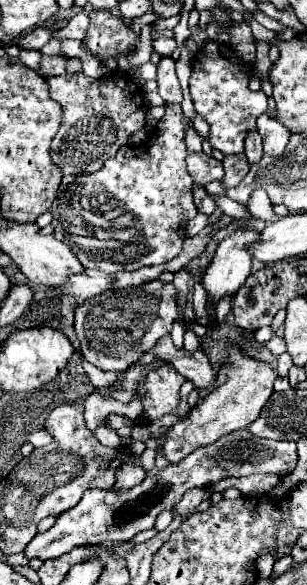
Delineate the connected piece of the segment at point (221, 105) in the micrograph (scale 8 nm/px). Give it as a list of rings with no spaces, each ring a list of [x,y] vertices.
[[[209,40],[193,60],[193,72],[189,78],[189,92],[193,106],[199,116],[211,126],[209,144],[211,148],[227,154],[241,154],[249,132],[253,132],[255,120],[267,110],[267,96],[263,90],[249,90],[249,70],[241,56],[235,54],[227,44],[217,44]]]

